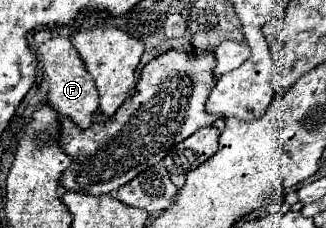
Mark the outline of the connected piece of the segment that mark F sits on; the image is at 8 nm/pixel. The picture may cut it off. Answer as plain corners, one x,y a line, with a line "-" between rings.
43,29
43,31
37,31
33,35
33,43
35,43
35,51
41,53
41,59
43,59
43,71
47,75
47,81
49,81
49,105
65,115
65,117
71,117
73,123
79,127
79,129
89,129
91,125
91,119
93,119
93,113
97,111
99,107
99,97
97,97
97,89
95,89
95,81
93,77
87,73
83,61
79,59
77,51
73,49
71,41
67,37
61,37
57,35
55,31
49,31
49,29

